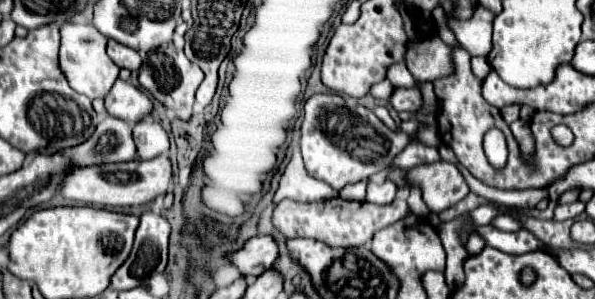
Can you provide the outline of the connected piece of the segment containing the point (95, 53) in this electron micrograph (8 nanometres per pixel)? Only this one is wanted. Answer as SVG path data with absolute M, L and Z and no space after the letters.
M74 22L62 26L62 44L60 44L60 58L58 58L60 68L64 70L70 86L78 94L88 96L90 100L104 98L110 92L120 72L120 68L106 54L106 44L108 44L108 38L104 38L94 26L84 26Z

